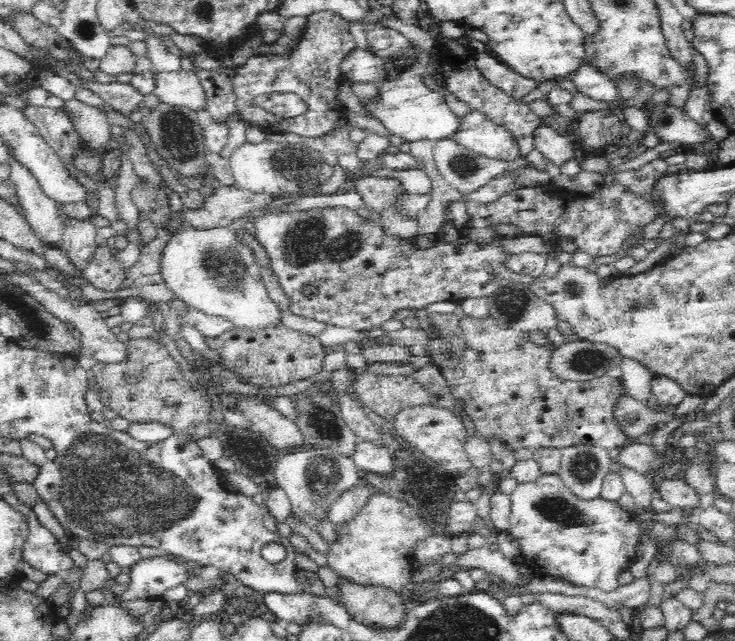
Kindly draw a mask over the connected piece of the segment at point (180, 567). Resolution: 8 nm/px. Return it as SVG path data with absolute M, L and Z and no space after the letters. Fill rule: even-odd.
M163 553L159 556L140 560L129 570L131 583L124 594L117 596L119 602L128 602L135 598L158 599L166 591L184 585L190 565L181 560L172 561Z

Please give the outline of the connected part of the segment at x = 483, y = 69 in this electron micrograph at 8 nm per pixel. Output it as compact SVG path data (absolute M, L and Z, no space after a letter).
M479 52L475 55L476 67L493 85L500 87L514 99L526 98L532 90L536 90L539 82L522 76L508 65L490 55L490 52Z

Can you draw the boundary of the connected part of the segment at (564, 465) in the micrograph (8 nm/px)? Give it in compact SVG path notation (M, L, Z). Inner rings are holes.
M576 444L562 450L558 475L578 498L601 496L604 477L610 472L614 453L604 448Z

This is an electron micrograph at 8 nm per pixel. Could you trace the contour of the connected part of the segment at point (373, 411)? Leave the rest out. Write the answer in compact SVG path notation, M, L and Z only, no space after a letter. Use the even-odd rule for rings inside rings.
M358 372L352 386L365 408L378 421L390 423L399 410L430 403L430 393L412 376Z

